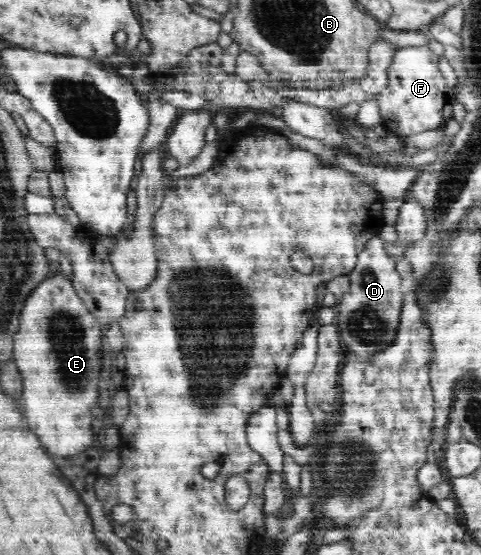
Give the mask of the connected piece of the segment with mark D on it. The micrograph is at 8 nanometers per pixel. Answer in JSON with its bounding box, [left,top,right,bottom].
[336,235,403,359]

